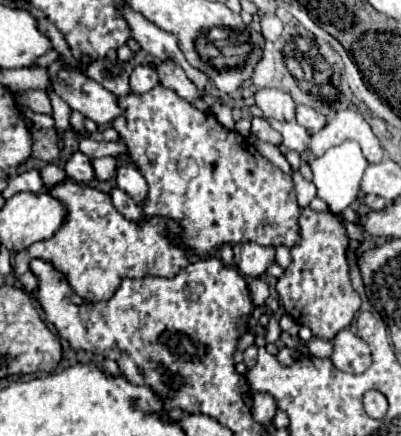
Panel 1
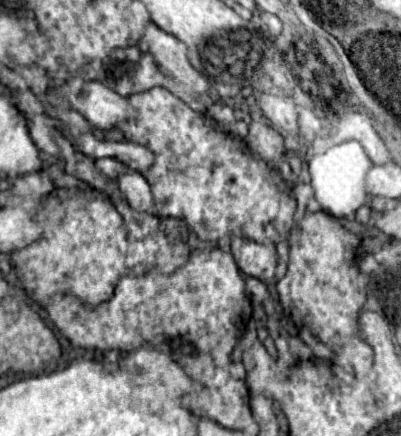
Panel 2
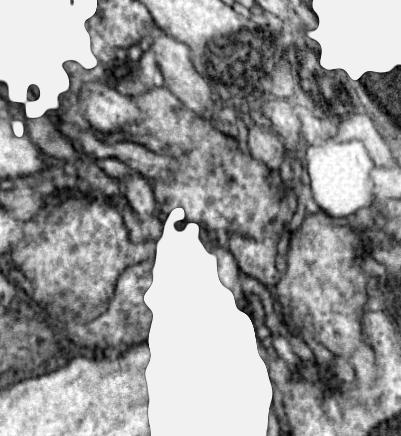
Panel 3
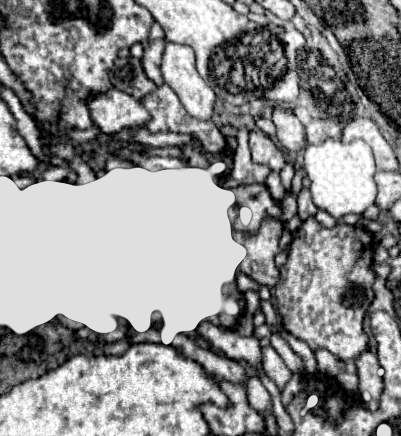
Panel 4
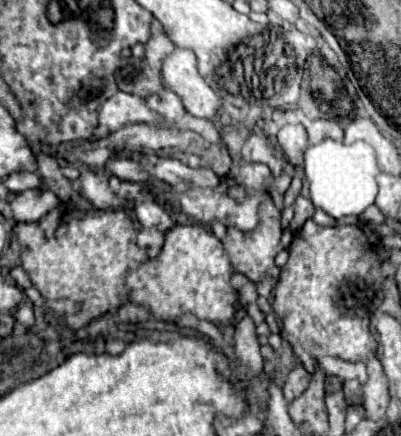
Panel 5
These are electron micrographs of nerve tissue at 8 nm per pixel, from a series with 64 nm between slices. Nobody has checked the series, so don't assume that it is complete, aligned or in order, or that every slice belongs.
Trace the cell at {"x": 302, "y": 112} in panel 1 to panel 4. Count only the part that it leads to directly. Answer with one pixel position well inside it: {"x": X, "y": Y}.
{"x": 318, "y": 131}

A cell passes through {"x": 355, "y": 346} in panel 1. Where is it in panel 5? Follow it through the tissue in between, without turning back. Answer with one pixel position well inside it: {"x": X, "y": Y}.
{"x": 376, "y": 390}

